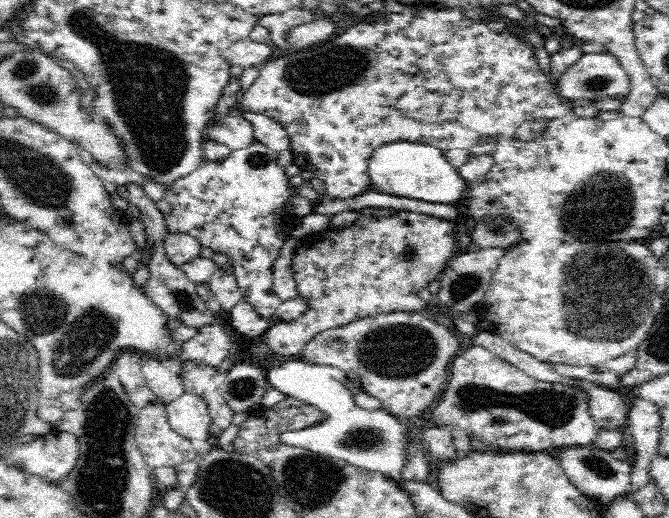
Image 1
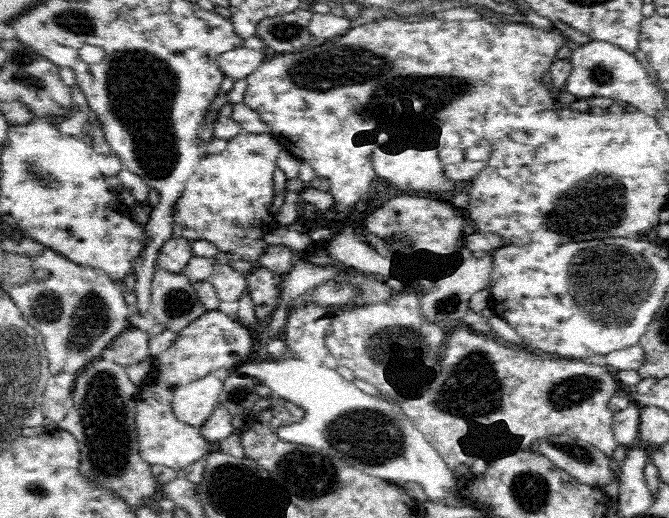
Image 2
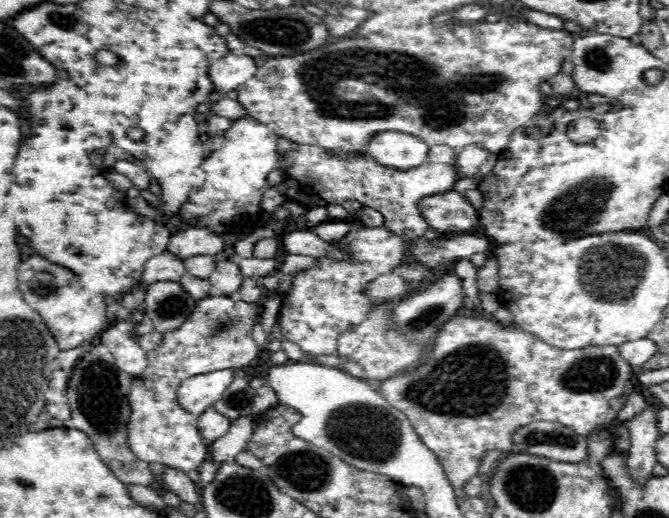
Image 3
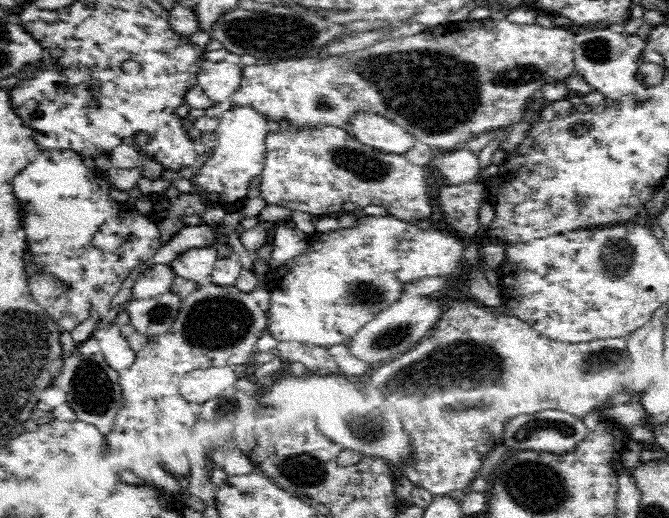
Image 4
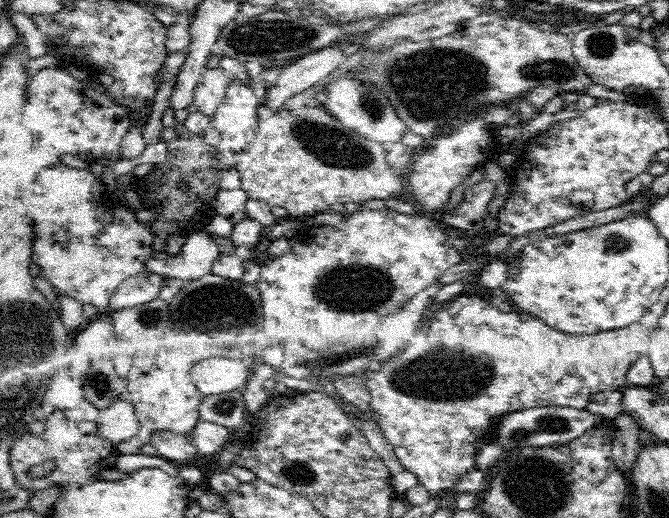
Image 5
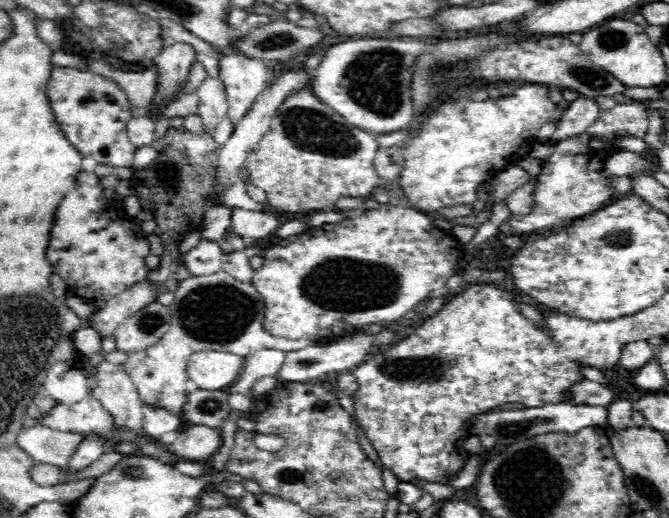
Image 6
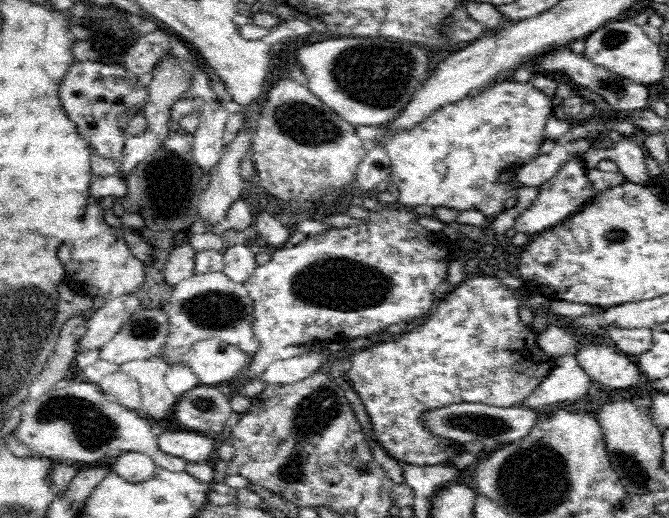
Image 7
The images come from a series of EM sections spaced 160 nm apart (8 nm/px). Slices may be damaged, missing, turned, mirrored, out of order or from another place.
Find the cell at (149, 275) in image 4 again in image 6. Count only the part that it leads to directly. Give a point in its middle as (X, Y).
(120, 308)

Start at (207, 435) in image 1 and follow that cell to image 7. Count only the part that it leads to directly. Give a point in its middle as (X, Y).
(215, 362)

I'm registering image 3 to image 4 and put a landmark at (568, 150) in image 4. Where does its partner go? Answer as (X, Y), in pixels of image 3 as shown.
(572, 149)

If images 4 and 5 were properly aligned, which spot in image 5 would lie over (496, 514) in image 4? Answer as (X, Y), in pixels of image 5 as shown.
(498, 515)

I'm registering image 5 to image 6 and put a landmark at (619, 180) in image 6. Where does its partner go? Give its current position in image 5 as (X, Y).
(613, 180)

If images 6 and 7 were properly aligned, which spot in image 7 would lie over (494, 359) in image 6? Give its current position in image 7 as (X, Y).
(494, 359)

